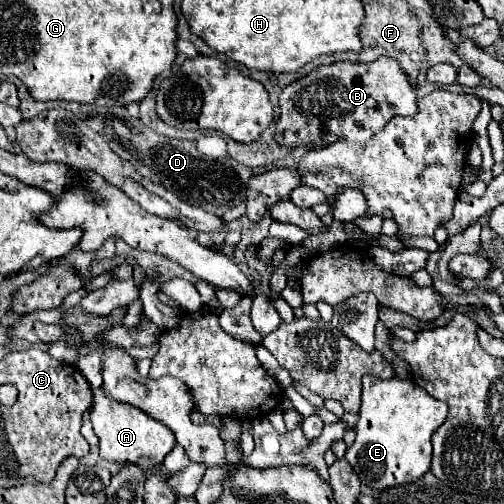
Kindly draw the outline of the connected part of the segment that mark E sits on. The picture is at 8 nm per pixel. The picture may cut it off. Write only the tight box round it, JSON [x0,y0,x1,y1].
[345,375,445,491]

